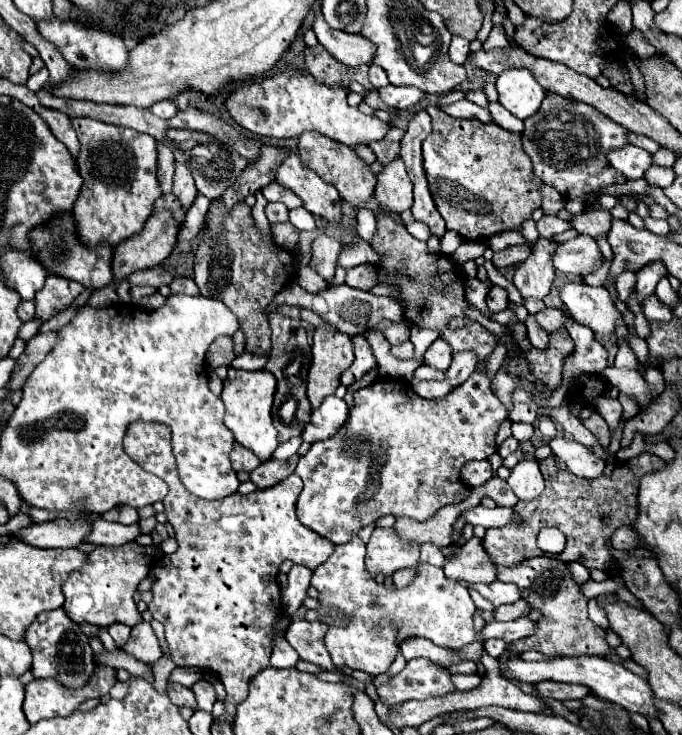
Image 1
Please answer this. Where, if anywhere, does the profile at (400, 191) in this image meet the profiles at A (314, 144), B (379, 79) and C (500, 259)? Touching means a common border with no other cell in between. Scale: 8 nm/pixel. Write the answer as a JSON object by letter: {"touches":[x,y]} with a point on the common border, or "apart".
{"A":{"touches":[375,184]},"B":"apart","C":"apart"}

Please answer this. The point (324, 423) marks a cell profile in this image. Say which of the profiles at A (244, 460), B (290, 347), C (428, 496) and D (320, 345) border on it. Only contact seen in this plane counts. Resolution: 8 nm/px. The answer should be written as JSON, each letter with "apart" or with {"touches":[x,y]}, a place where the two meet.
{"A":"apart","B":{"touches":[307,422]},"C":{"touches":[336,431]},"D":{"touches":[323,400]}}

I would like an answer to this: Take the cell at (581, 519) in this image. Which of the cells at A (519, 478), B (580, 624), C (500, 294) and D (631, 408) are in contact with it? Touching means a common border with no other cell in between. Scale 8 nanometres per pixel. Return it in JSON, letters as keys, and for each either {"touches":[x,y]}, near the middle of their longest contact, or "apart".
{"A":{"touches":[544,485]},"B":{"touches":[520,561]},"C":"apart","D":"apart"}

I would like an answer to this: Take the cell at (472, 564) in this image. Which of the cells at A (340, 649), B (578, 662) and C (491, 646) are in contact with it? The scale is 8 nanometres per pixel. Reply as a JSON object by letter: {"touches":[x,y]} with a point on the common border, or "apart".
{"A":{"touches":[447,576]},"B":"apart","C":"apart"}

